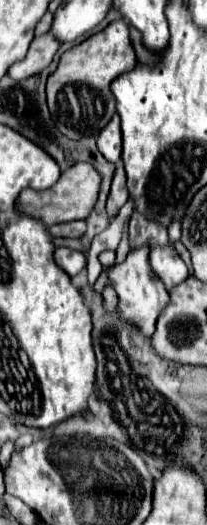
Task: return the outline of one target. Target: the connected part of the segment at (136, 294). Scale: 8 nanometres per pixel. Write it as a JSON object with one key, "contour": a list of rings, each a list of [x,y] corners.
{"contour":[[[141,247],[141,249],[131,251],[121,265],[107,267],[105,273],[107,273],[109,285],[113,285],[117,297],[119,297],[117,313],[119,313],[121,321],[127,325],[135,325],[135,329],[139,329],[143,335],[151,337],[155,333],[155,323],[157,323],[163,307],[167,305],[169,293],[163,289],[163,283],[155,277],[155,273],[149,267],[149,249]]]}

